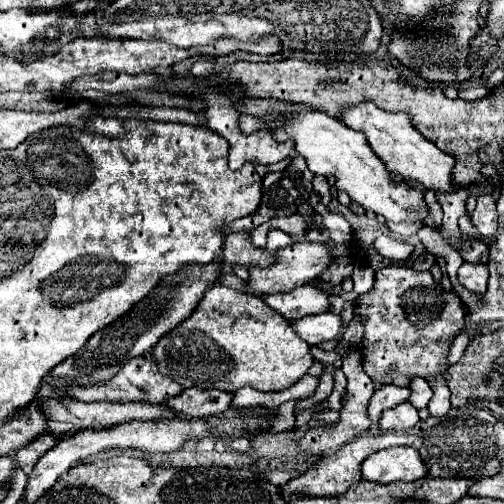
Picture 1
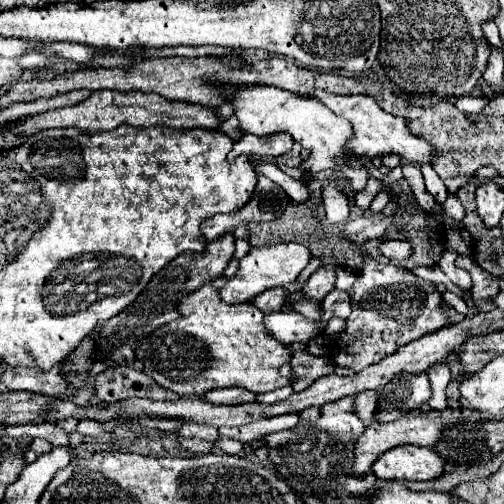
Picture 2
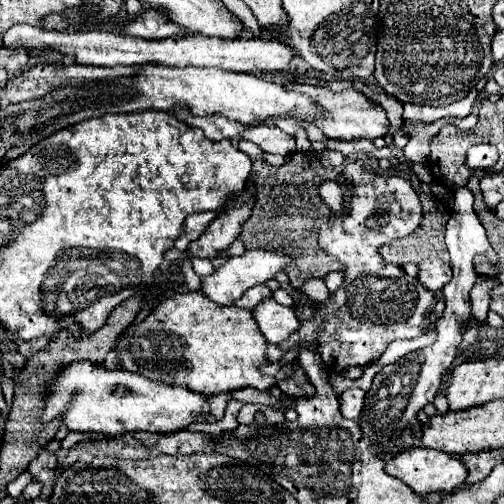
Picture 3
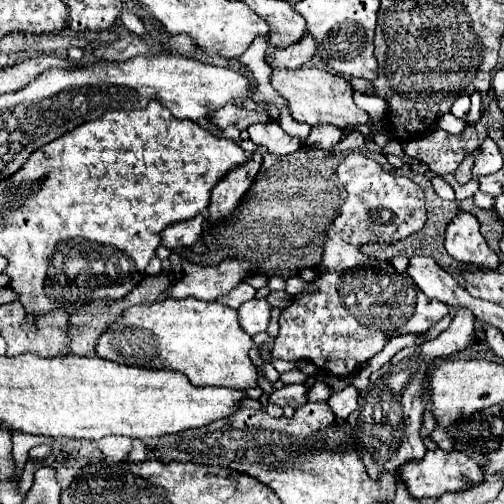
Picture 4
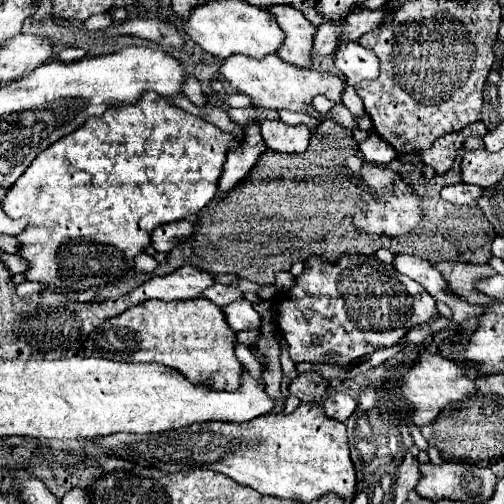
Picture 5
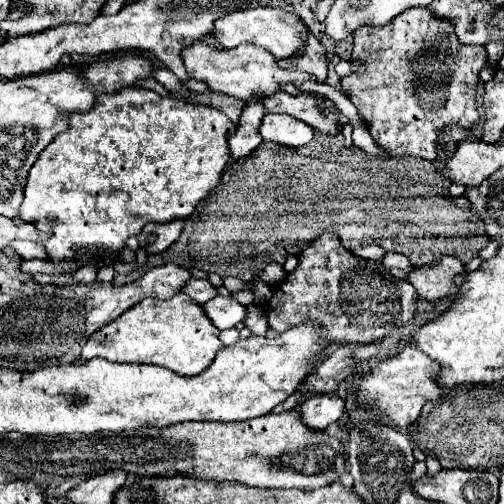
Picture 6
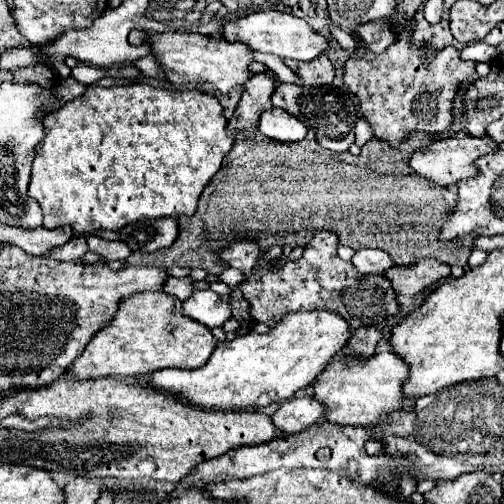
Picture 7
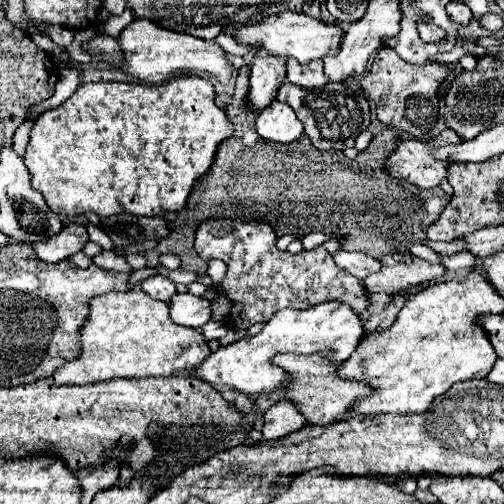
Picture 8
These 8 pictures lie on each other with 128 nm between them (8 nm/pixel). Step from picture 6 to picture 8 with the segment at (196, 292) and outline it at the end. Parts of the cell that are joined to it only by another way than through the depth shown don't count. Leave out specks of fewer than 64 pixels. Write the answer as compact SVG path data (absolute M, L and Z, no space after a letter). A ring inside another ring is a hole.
M160 274L150 276L146 280L140 282L140 288L150 296L150 298L158 298L162 302L168 302L172 298L172 294L176 294L176 284Z

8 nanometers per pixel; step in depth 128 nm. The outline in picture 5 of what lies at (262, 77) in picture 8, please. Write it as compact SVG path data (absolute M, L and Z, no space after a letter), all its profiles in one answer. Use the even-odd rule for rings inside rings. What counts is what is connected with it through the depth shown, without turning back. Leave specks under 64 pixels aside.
M248 124L248 128L244 128L244 138L242 138L240 146L236 146L236 148L232 148L232 152L228 152L218 188L222 192L228 192L230 188L234 188L250 172L250 168L256 164L258 156L264 150L266 150L266 144L260 136L260 126Z

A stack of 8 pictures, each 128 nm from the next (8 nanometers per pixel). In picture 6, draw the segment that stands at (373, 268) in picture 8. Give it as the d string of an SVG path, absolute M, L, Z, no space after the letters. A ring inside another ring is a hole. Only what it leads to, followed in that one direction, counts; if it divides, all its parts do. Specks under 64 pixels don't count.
M386 252L384 258L382 258L382 264L384 264L384 268L386 268L392 276L396 276L396 278L400 278L400 280L404 280L404 278L408 276L408 272L410 272L410 260L408 260L404 254Z

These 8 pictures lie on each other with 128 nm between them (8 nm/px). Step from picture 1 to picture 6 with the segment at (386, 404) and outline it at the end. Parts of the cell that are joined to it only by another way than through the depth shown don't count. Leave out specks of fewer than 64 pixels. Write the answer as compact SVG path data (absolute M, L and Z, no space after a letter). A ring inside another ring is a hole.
M312 394L308 400L304 400L300 406L292 408L294 412L302 414L302 424L312 430L326 430L328 424L338 422L338 418L344 412L344 400L338 396L328 394Z

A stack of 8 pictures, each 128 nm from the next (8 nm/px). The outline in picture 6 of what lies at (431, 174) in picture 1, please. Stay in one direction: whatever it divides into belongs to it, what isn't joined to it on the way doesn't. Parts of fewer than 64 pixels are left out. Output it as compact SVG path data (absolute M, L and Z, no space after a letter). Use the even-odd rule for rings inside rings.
M194 42L182 50L182 60L190 78L206 82L206 86L212 92L228 94L244 102L248 102L254 96L254 92L262 96L270 96L280 90L280 84L286 84L286 82L302 84L306 80L312 80L312 76L304 76L304 72L288 72L280 68L278 60L268 50L256 44L240 44L230 50L220 50L206 42Z

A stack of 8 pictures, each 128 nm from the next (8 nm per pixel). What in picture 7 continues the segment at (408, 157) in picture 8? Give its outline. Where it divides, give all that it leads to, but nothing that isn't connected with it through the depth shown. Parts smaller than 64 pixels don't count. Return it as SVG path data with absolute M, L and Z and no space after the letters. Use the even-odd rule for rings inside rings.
M456 132L452 136L436 138L436 142L432 142L430 146L412 152L408 164L416 174L424 176L426 180L430 180L438 186L448 186L448 184L456 184L458 180L476 176L476 166L474 166L476 158L480 158L492 150L496 150L496 144L490 138L486 138L486 136L476 138L476 136L468 136L466 132Z

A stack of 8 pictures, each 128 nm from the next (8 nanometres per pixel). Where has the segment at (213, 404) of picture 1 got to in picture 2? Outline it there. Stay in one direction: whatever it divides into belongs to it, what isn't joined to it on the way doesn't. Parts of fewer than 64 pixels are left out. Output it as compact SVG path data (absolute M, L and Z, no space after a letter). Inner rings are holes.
M224 388L224 390L214 390L210 394L204 394L202 398L212 404L244 404L244 402L254 402L256 394L242 388Z

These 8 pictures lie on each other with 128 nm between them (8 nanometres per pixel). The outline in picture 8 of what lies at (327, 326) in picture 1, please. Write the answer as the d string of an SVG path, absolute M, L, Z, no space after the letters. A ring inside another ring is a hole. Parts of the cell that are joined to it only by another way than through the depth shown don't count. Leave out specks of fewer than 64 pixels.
M188 292L174 294L170 298L168 306L170 306L170 320L180 326L202 328L212 318L210 316L210 302L200 296L192 296Z

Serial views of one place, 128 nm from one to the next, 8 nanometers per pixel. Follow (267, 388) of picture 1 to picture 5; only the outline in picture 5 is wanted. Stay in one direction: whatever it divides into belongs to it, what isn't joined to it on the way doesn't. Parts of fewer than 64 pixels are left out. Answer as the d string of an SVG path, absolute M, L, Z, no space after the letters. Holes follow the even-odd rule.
M188 298L188 300L146 300L138 306L128 308L126 312L102 322L84 342L84 356L108 358L116 362L160 362L168 368L176 368L176 372L184 374L190 382L206 382L212 380L214 388L236 390L242 374L242 364L234 356L234 340L236 334L228 328L224 314L218 306L214 306L206 298Z

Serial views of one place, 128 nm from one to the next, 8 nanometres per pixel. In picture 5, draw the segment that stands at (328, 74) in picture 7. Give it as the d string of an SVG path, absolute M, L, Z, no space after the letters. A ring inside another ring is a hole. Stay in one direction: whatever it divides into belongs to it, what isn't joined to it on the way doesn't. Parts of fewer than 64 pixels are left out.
M272 6L272 14L276 16L280 28L286 32L286 42L278 50L278 56L296 64L298 68L312 68L312 40L316 28L304 18L304 14L292 6Z

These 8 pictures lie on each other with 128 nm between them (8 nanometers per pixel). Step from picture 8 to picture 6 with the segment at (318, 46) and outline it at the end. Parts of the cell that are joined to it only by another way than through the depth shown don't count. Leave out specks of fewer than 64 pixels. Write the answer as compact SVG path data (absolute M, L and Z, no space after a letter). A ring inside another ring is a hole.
M258 6L258 8L232 12L220 20L216 20L212 36L218 38L218 44L222 48L236 48L238 44L250 42L250 44L256 44L256 46L270 50L278 60L282 60L282 58L300 56L304 52L308 28L300 20L300 16L294 12L286 12L284 8L268 8L268 6L262 8L262 6Z

